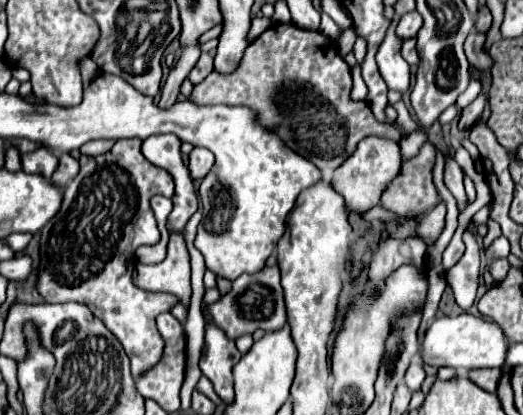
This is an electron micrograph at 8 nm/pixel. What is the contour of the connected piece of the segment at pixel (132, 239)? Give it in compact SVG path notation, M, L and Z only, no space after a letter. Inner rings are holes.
M119 139L105 155L81 155L79 163L81 169L77 177L65 187L59 215L55 215L55 219L51 219L51 223L41 231L41 267L37 287L47 303L85 303L121 341L131 361L131 373L139 375L139 371L153 367L163 353L163 339L155 327L155 317L163 311L171 311L171 307L179 303L175 295L147 293L133 285L135 249L141 245L155 245L159 241L159 229L149 207L149 199L153 195L173 197L173 179L165 169L143 159L141 139Z

